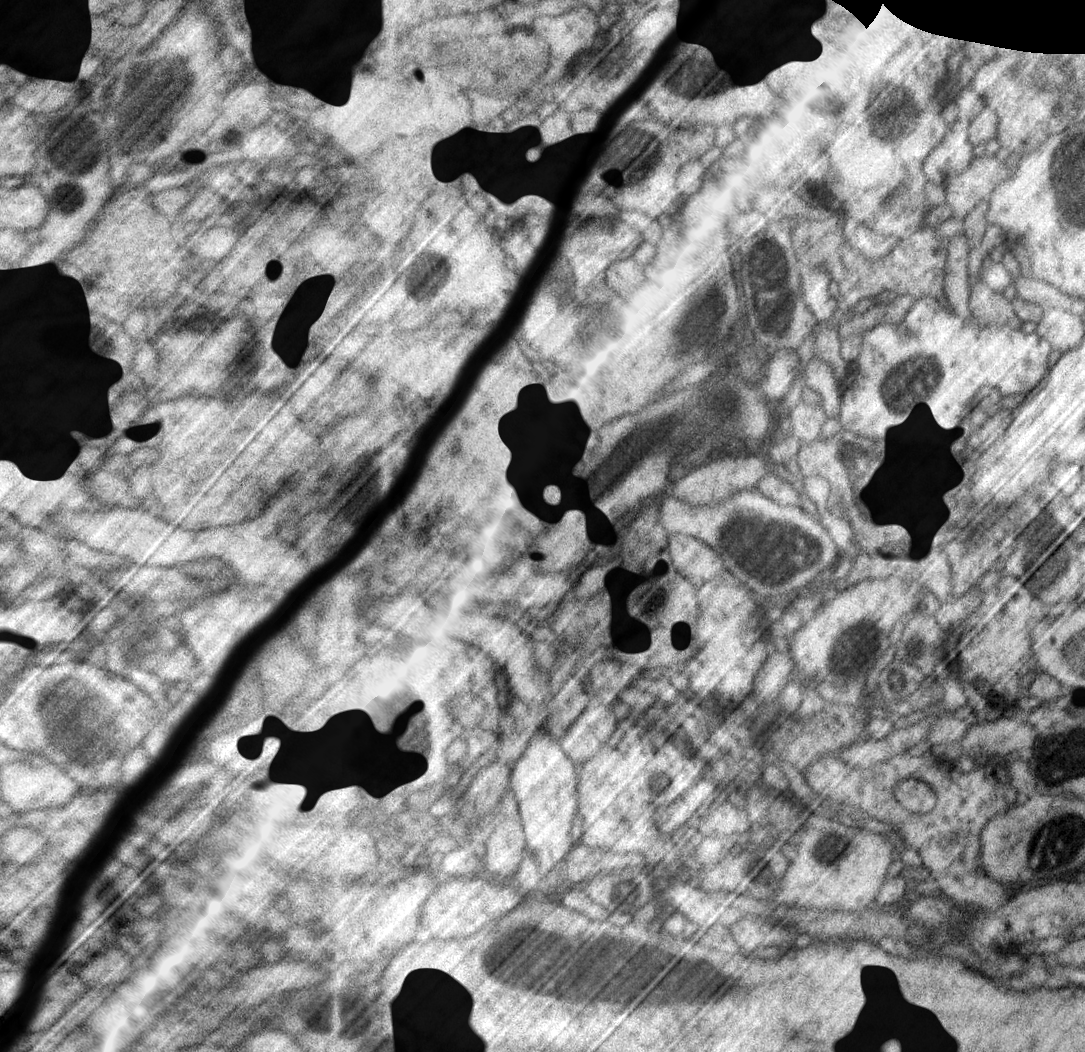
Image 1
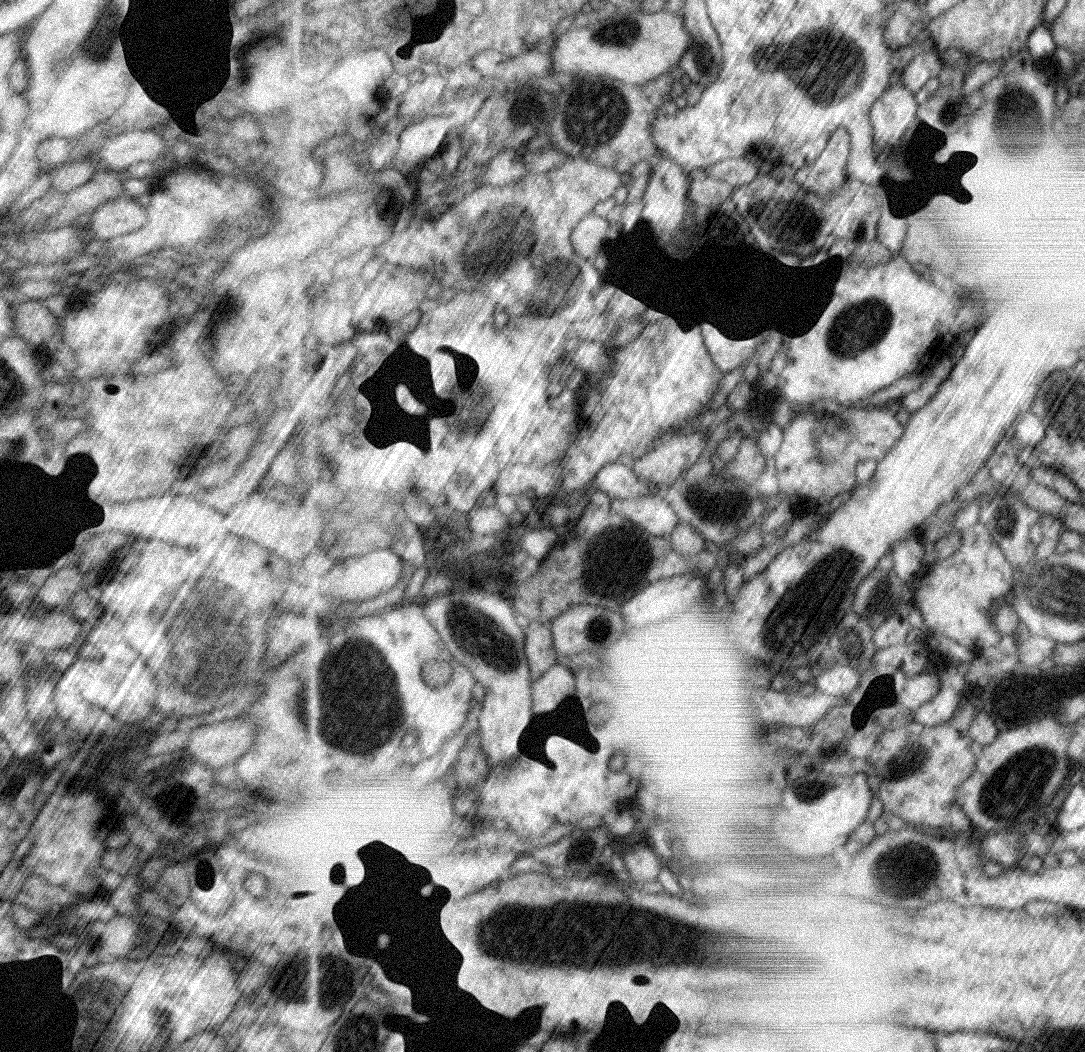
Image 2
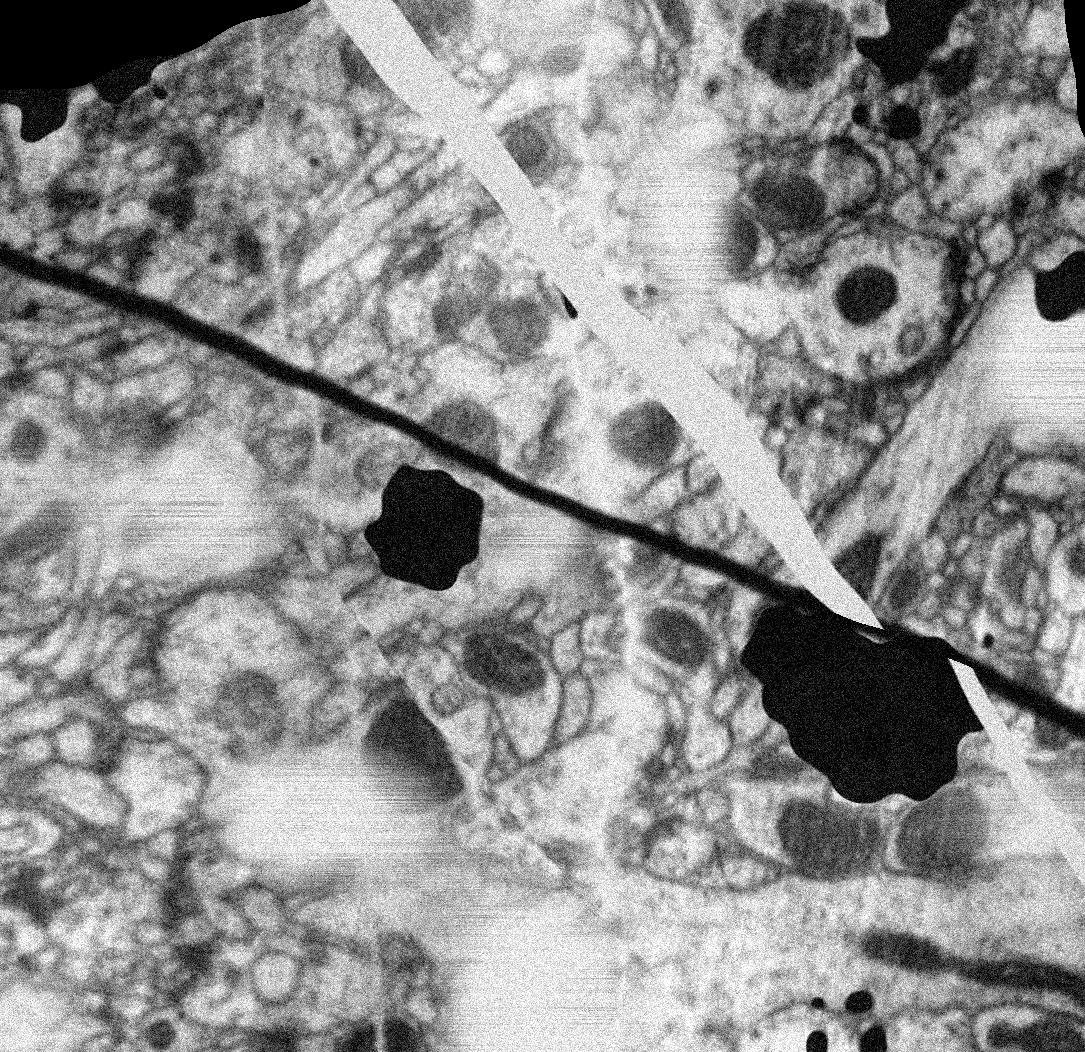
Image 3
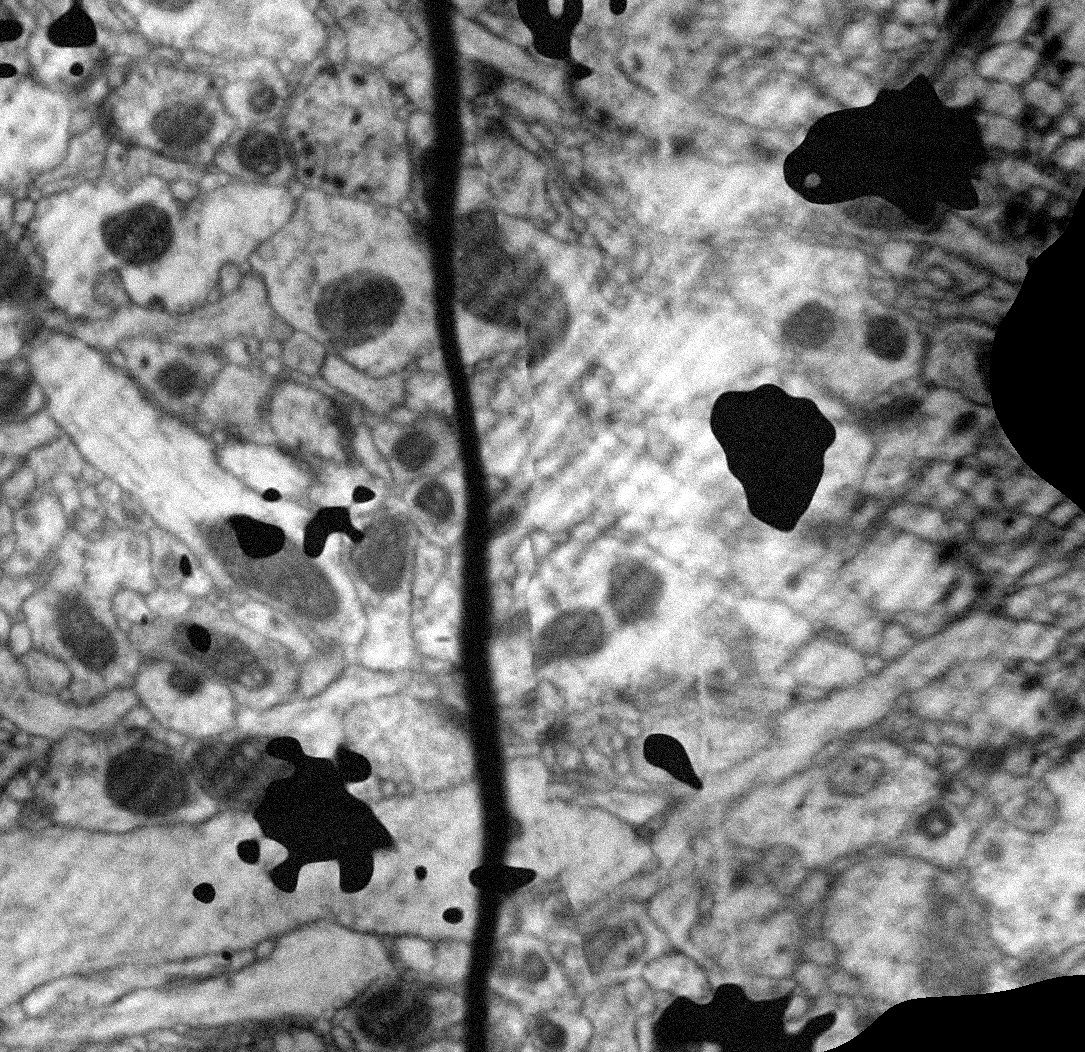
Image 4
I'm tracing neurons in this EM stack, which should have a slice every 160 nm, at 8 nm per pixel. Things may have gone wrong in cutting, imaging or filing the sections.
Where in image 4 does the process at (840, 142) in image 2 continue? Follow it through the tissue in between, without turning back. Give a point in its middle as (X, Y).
(97, 11)

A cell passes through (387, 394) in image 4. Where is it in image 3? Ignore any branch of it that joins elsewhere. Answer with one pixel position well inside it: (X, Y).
(666, 494)

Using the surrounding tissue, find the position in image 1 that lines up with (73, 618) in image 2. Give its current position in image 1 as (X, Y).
(156, 653)

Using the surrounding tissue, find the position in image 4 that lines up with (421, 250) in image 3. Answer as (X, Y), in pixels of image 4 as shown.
(497, 111)

